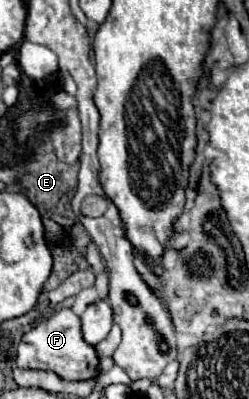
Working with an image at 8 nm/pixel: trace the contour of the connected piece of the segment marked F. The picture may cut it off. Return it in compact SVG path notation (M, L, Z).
M62 308L48 320L42 320L30 332L26 332L18 346L18 368L52 370L64 380L92 380L98 374L98 354L92 344L82 338L80 316L72 308Z

